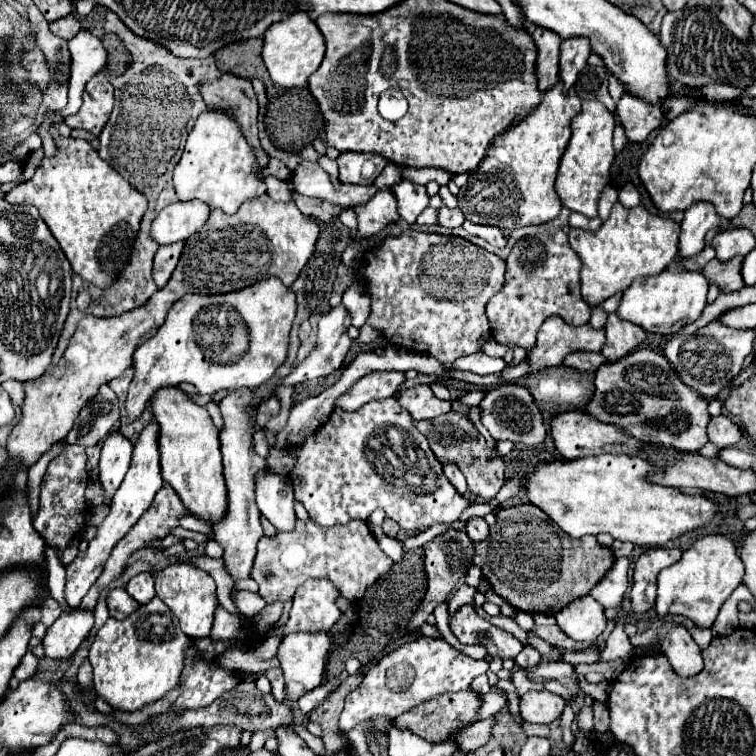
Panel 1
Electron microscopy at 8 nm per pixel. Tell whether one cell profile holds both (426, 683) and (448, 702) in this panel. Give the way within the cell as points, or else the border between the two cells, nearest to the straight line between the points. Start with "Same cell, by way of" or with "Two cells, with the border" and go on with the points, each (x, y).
Two cells, with the border (394, 720), (404, 712), (410, 711), (410, 708), (435, 698), (437, 695), (471, 688)

